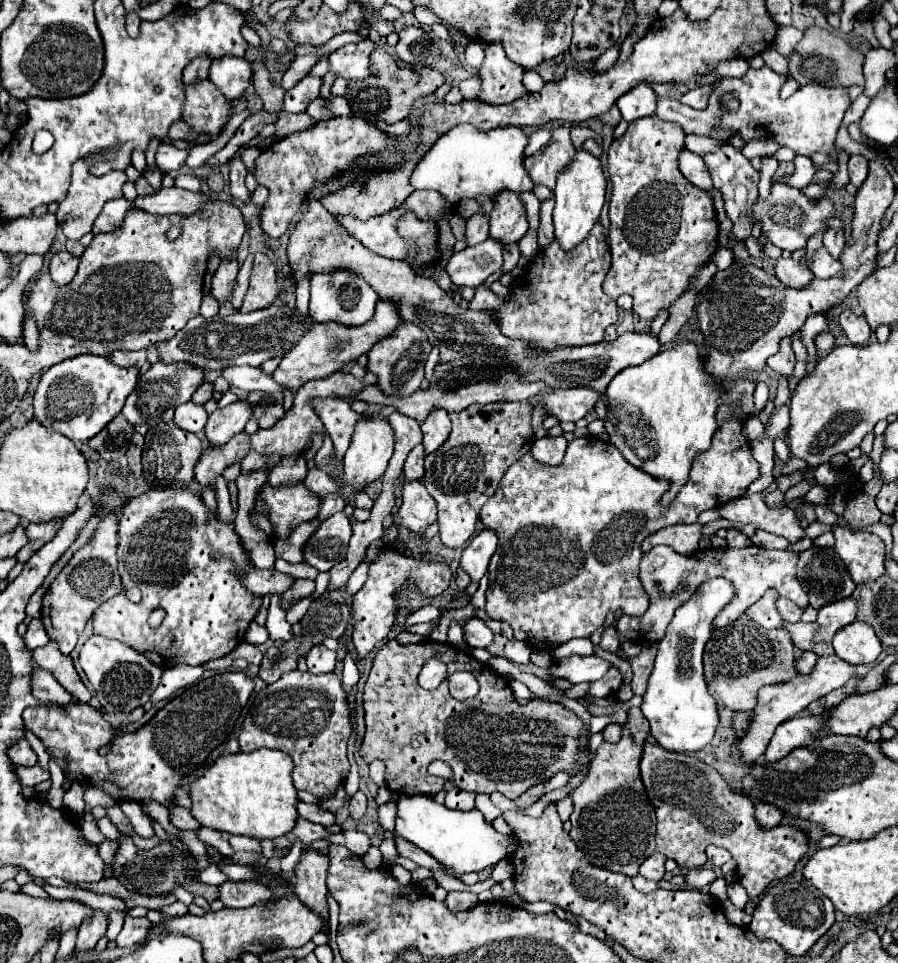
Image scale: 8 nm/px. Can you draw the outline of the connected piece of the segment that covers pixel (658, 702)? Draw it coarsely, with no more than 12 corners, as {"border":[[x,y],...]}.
{"border":[[705,582],[657,644],[641,712],[667,752],[713,740],[703,678],[731,582]]}

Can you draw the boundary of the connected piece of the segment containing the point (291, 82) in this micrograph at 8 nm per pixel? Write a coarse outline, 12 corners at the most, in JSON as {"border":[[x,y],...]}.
{"border":[[297,56],[287,68],[281,88],[291,90],[321,56]]}

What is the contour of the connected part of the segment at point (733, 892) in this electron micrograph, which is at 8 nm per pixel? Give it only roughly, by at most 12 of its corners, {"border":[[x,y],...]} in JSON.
{"border":[[739,882],[727,886],[727,896],[737,908],[745,908],[749,900]]}

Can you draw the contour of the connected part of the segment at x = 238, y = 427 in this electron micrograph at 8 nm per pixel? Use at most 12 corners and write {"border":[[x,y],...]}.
{"border":[[237,400],[217,408],[205,426],[211,446],[243,432],[251,406]]}

